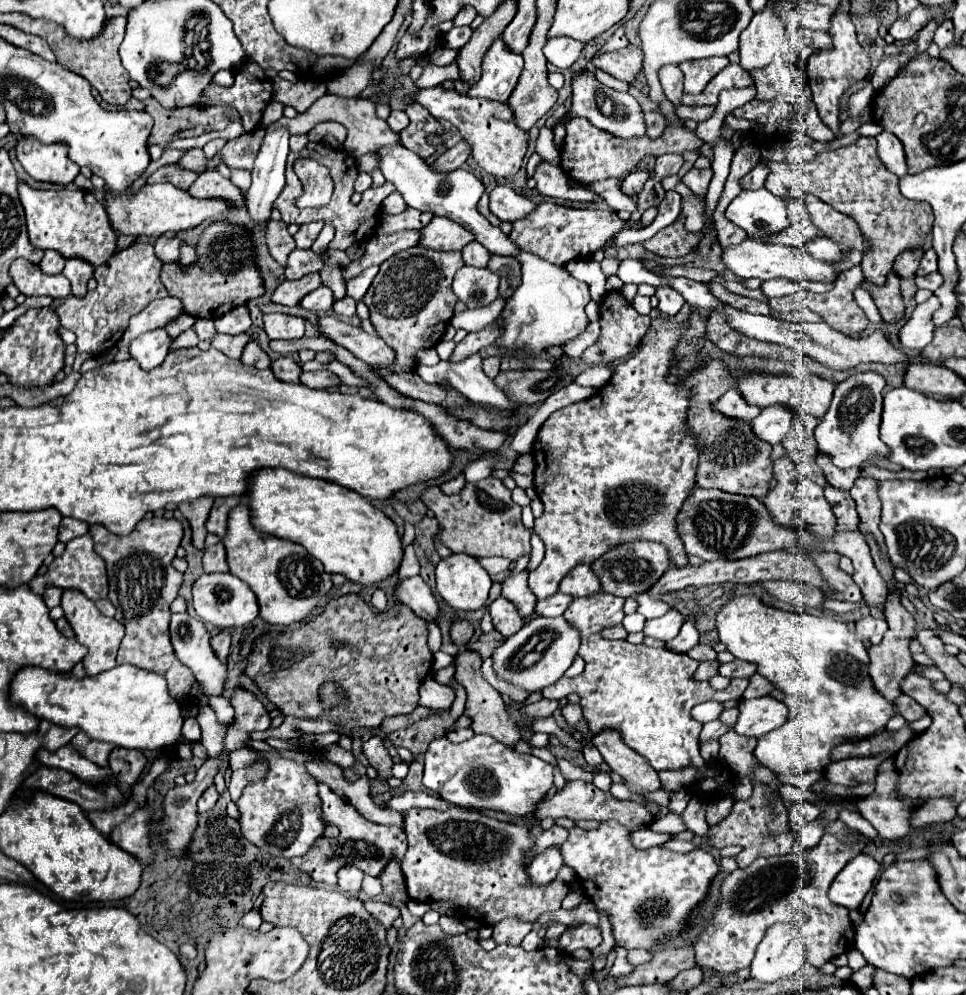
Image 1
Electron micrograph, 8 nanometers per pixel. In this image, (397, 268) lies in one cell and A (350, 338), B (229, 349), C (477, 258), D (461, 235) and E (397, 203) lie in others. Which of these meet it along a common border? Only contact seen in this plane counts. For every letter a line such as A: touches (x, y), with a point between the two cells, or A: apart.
A: touches (389, 347)
B: apart
C: touches (462, 257)
D: touches (437, 249)
E: apart

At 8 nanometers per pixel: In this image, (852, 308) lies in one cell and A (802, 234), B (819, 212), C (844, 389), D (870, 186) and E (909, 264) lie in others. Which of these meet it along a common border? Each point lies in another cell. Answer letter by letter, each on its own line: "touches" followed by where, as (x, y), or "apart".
A: apart
B: touches (848, 268)
C: apart
D: touches (862, 274)
E: apart

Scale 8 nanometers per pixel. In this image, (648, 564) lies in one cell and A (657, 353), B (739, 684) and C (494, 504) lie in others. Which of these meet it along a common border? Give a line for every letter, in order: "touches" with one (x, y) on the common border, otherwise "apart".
A: touches (635, 540)
B: touches (613, 594)
C: apart

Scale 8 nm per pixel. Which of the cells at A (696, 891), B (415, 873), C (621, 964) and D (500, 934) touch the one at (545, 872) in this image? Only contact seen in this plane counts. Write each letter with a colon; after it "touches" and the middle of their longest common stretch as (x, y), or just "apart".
A: touches (562, 856)
B: touches (530, 877)
C: apart
D: apart

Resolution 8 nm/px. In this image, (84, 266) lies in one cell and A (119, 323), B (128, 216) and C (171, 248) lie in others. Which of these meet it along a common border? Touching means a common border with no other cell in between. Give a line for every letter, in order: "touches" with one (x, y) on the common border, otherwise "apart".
A: touches (79, 295)
B: apart
C: apart

